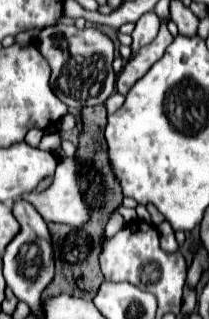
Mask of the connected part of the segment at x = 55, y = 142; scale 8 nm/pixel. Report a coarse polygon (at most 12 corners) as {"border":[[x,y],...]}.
{"border":[[58,133],[42,137],[38,149],[54,151],[60,145]]}

